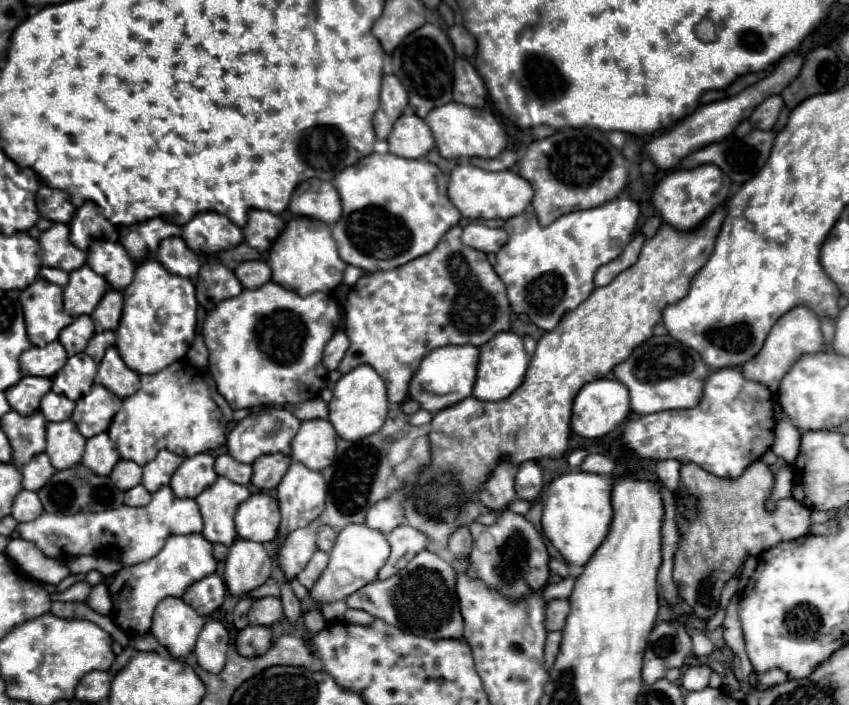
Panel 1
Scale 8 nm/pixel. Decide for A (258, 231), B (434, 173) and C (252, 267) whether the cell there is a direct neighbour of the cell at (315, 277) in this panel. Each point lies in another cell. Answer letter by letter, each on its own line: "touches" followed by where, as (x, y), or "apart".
A: touches (276, 237)
B: touches (336, 246)
C: touches (270, 270)

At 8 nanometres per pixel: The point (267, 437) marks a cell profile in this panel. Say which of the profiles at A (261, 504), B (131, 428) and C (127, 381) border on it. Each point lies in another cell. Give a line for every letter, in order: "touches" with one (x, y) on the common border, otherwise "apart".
A: apart
B: touches (226, 439)
C: apart

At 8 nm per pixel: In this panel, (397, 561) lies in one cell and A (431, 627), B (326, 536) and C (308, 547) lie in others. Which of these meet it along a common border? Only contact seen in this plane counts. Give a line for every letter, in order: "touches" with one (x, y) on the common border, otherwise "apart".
A: touches (404, 565)
B: apart
C: apart

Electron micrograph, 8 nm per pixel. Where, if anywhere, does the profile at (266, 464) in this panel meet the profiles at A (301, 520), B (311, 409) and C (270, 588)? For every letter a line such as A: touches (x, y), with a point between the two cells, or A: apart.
A: touches (282, 476)
B: apart
C: apart

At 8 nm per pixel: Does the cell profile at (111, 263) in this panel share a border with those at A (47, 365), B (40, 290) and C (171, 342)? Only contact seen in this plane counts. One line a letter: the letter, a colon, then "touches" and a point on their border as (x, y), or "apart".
A: apart
B: apart
C: touches (132, 279)

